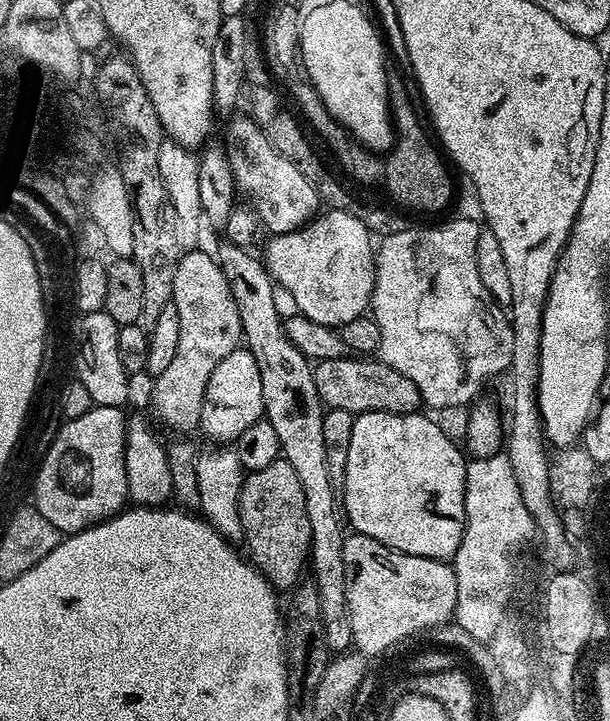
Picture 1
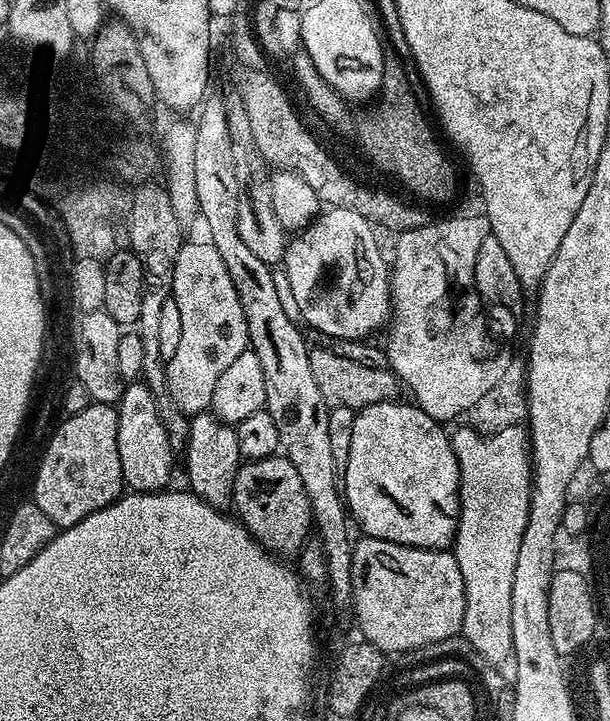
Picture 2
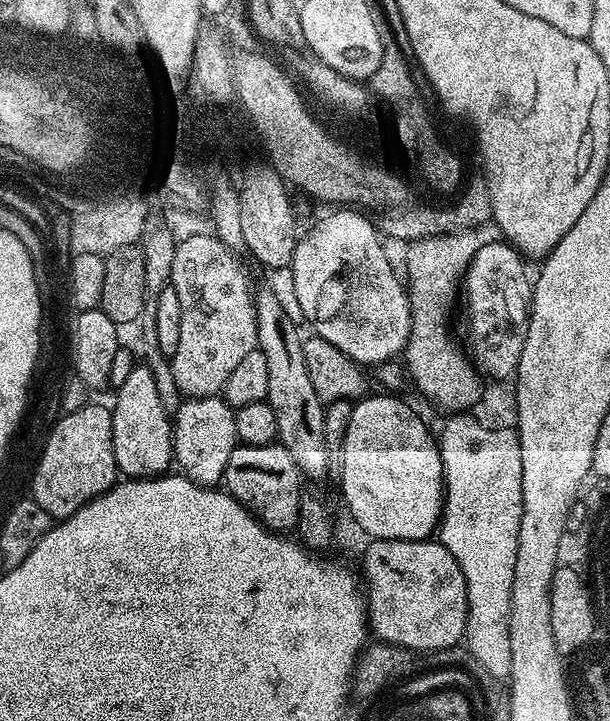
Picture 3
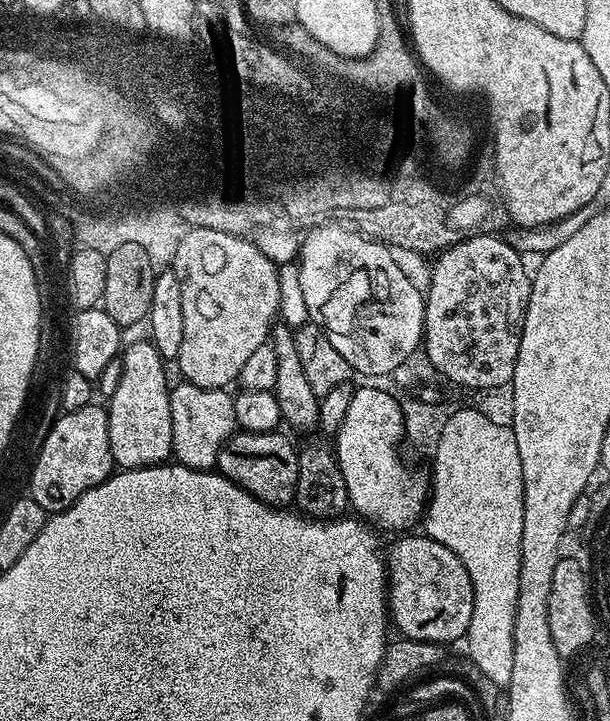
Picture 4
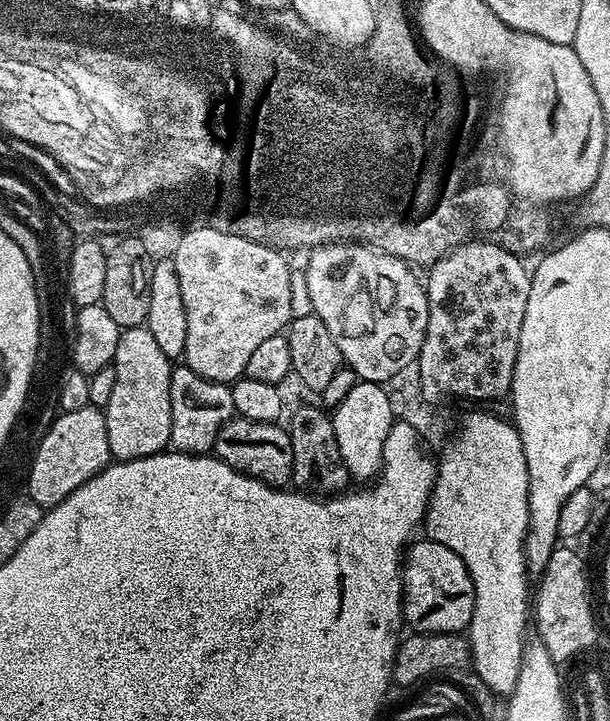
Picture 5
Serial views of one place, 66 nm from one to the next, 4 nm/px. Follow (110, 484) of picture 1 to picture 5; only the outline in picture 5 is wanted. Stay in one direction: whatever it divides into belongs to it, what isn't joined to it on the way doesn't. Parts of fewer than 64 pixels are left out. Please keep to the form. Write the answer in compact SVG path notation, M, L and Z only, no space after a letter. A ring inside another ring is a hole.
M89 406L82 410L61 412L59 418L50 426L52 436L43 439L40 460L32 472L32 492L34 499L43 501L47 506L61 504L78 486L94 478L112 460L110 442L106 438L106 418L99 407Z

